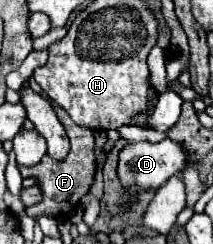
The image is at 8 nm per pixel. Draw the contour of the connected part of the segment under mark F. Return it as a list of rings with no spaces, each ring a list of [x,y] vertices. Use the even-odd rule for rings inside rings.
[[[53,103],[53,109],[57,111],[57,117],[63,123],[63,127],[65,127],[65,131],[67,131],[67,135],[71,139],[71,151],[69,151],[69,155],[63,161],[55,161],[53,157],[45,155],[41,159],[41,163],[37,163],[33,167],[19,167],[19,171],[21,171],[23,177],[35,177],[37,183],[39,183],[39,189],[43,193],[43,201],[27,207],[25,213],[29,217],[33,217],[33,219],[45,215],[49,219],[63,221],[63,219],[71,217],[71,213],[79,205],[81,197],[87,195],[89,187],[93,185],[95,173],[97,173],[97,161],[95,161],[95,153],[93,153],[93,145],[95,145],[93,131],[87,131],[87,127],[77,125],[57,103]]]

